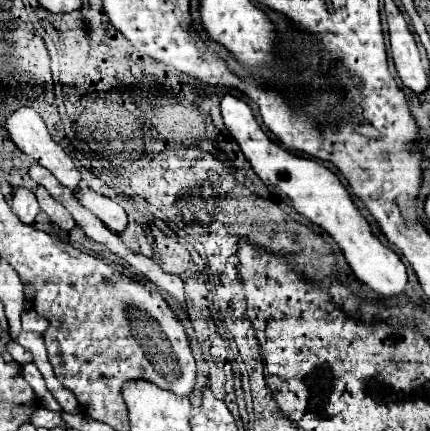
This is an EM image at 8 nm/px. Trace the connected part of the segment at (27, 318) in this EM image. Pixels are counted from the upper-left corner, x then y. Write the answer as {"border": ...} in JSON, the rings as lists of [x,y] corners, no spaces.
{"border":[[[24,310],[22,312],[22,328],[42,334],[46,330],[46,318],[40,318],[40,314],[36,314],[34,310]]]}

